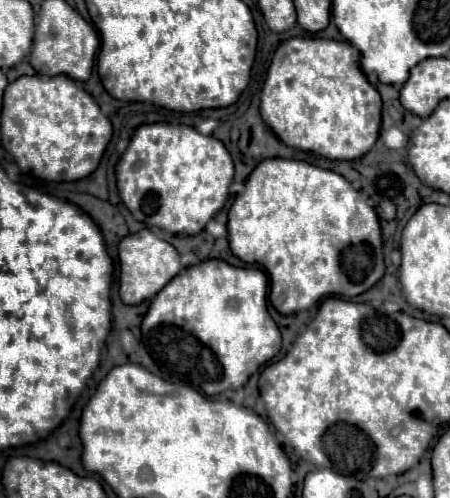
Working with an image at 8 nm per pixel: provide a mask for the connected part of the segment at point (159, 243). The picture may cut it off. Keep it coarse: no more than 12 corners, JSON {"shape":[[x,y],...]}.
{"shape":[[149,228],[119,244],[123,304],[151,300],[181,270]]}

